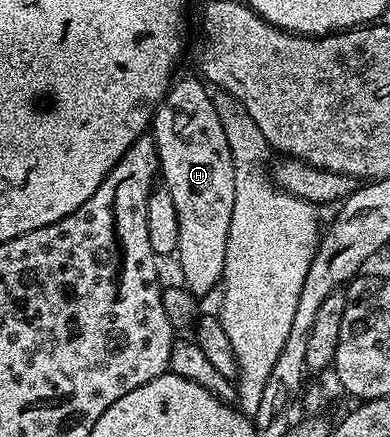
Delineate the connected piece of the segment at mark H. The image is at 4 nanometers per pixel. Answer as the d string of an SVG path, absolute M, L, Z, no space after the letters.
M177 78L164 94L164 99L159 103L152 113L150 124L150 134L154 137L156 148L158 149L158 158L160 158L160 174L162 186L168 190L170 197L174 197L174 210L178 213L178 260L180 259L180 271L184 274L182 279L183 286L188 288L191 295L203 297L212 290L221 286L224 278L224 262L226 261L226 237L230 233L230 213L234 213L234 161L230 153L230 144L226 141L226 129L222 129L222 121L212 104L211 94L206 90L205 84L199 78L180 79Z

